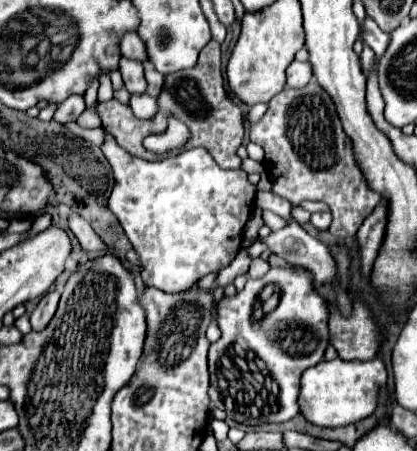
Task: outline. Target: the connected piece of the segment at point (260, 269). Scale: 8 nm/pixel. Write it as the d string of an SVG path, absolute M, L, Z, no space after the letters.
M253 259L251 267L249 267L249 277L261 279L267 271L269 271L269 263L267 263L267 261L263 261L263 259Z

